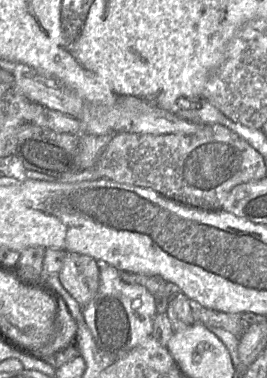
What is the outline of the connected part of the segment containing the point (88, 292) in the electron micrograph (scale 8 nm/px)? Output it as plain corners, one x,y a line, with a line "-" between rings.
67,252
58,275
63,287
82,307
98,292
100,269
97,261
90,256

